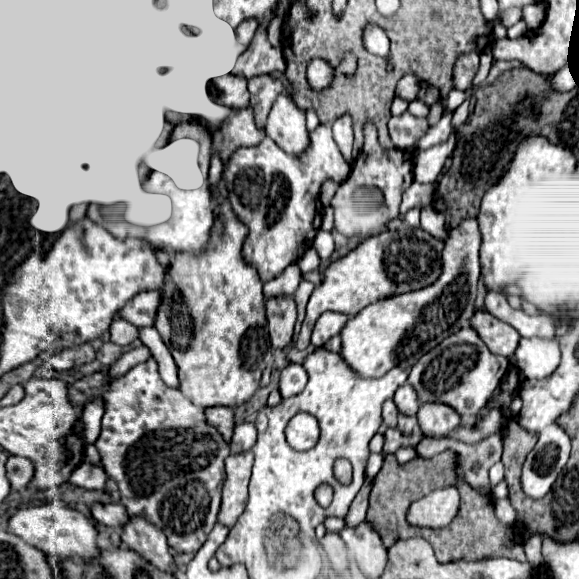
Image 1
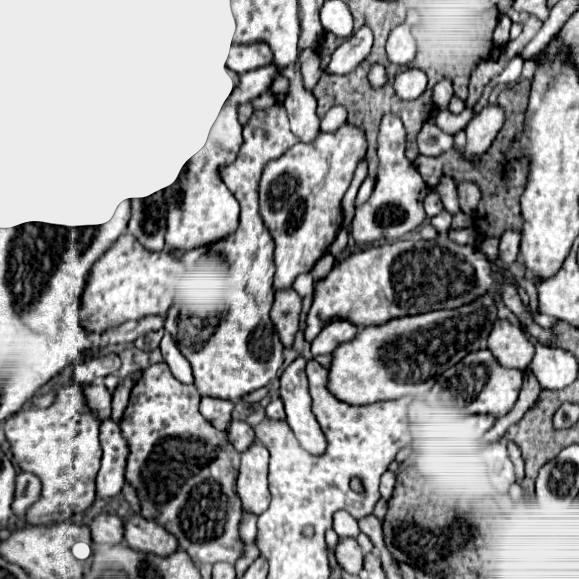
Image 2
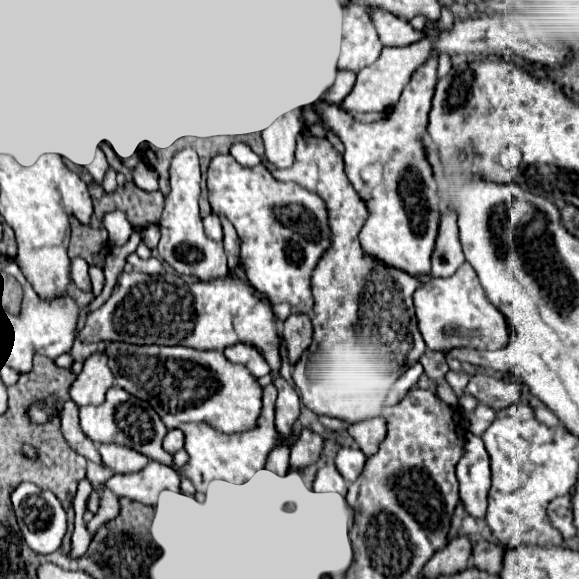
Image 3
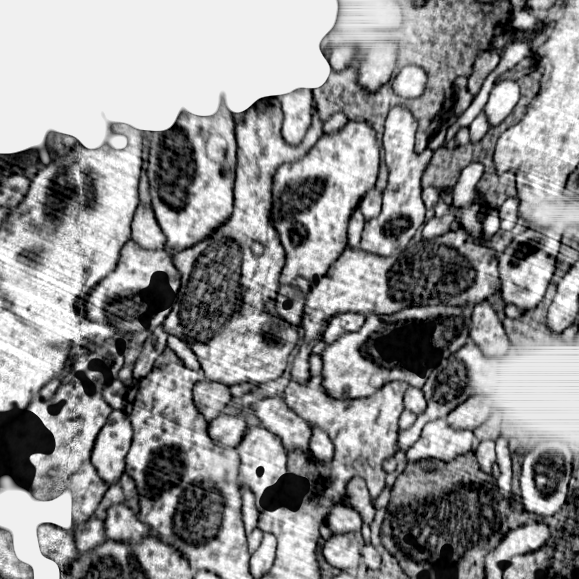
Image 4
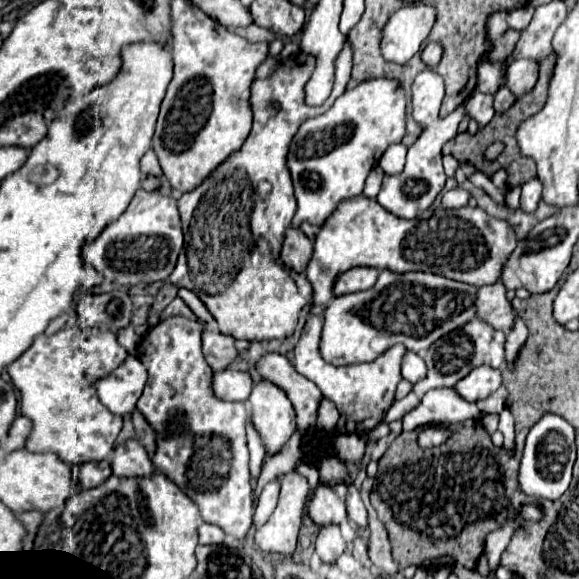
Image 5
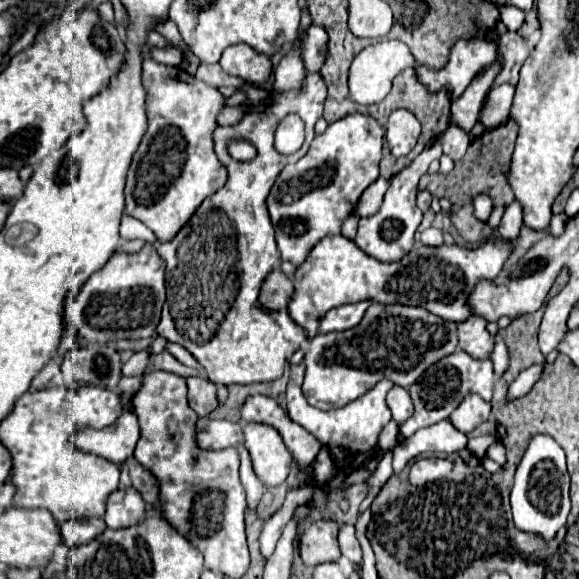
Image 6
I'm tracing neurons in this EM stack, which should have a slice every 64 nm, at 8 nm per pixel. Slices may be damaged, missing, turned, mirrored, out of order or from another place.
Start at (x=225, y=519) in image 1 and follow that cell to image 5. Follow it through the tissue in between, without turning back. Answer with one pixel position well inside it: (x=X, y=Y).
(x=272, y=413)

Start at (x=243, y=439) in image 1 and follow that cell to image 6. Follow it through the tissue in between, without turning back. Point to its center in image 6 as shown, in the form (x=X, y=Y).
(x=211, y=435)

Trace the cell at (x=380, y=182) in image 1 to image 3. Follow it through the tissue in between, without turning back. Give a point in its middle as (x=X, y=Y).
(x=183, y=246)

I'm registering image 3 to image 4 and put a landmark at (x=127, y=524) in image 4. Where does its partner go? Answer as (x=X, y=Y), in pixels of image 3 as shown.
(x=455, y=547)

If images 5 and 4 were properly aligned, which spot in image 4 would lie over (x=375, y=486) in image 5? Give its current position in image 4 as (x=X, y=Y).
(x=381, y=524)

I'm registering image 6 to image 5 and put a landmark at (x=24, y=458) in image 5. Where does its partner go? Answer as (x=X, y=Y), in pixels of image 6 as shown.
(x=21, y=520)

